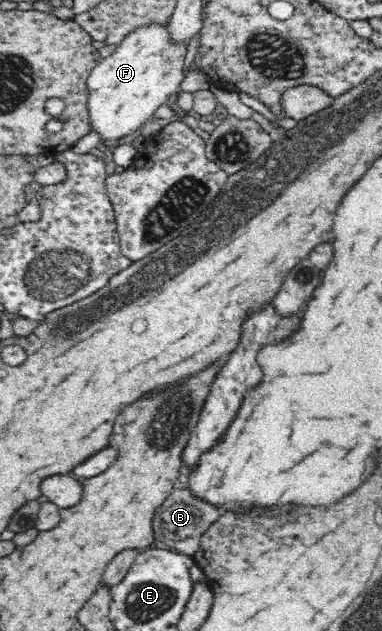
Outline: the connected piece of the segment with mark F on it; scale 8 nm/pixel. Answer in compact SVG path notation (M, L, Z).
M150 21L136 27L116 45L112 55L101 58L87 79L91 129L100 133L101 141L111 143L134 133L154 111L176 93L184 77L188 39L173 39L169 21Z

